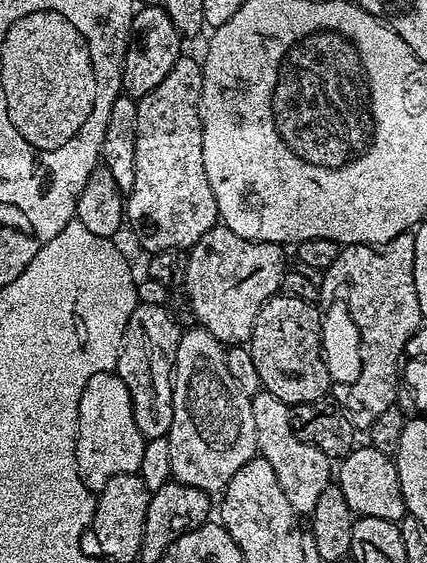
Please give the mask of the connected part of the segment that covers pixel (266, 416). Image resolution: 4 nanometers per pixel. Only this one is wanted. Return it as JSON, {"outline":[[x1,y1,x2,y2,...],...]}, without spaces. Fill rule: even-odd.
{"outline":[[259,391,250,397,252,407,252,420,256,422,256,443,258,453,268,459,272,471,276,471,276,480,280,482,281,489,292,503,295,513,308,515,316,507,325,489,332,484,332,461,312,443,304,443,292,431,290,422,291,406,285,405,276,395]]}

